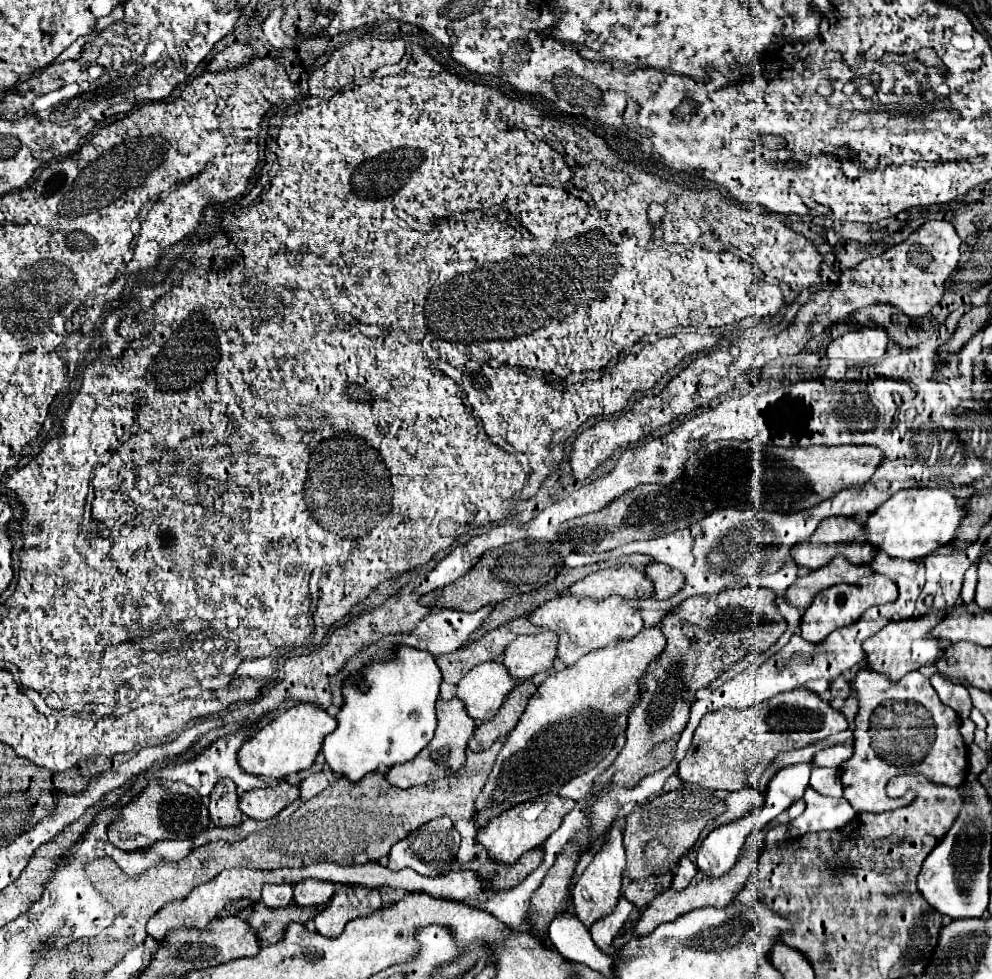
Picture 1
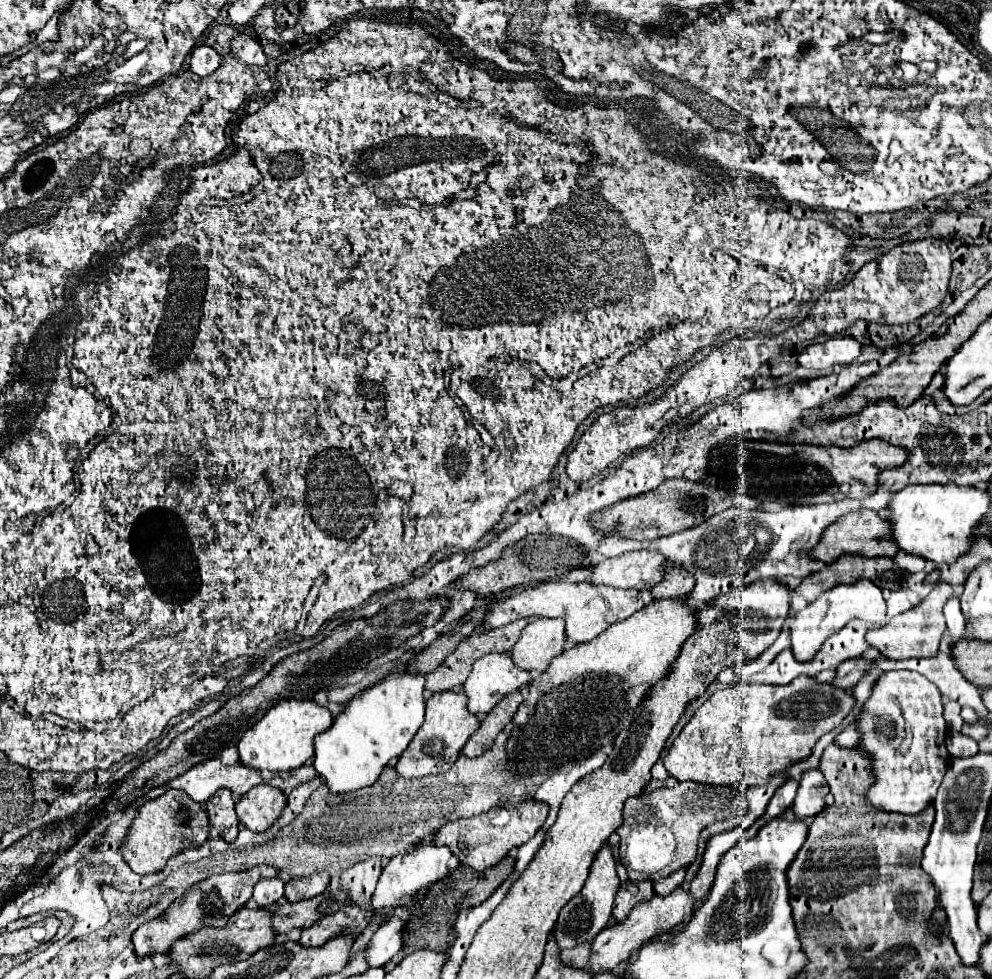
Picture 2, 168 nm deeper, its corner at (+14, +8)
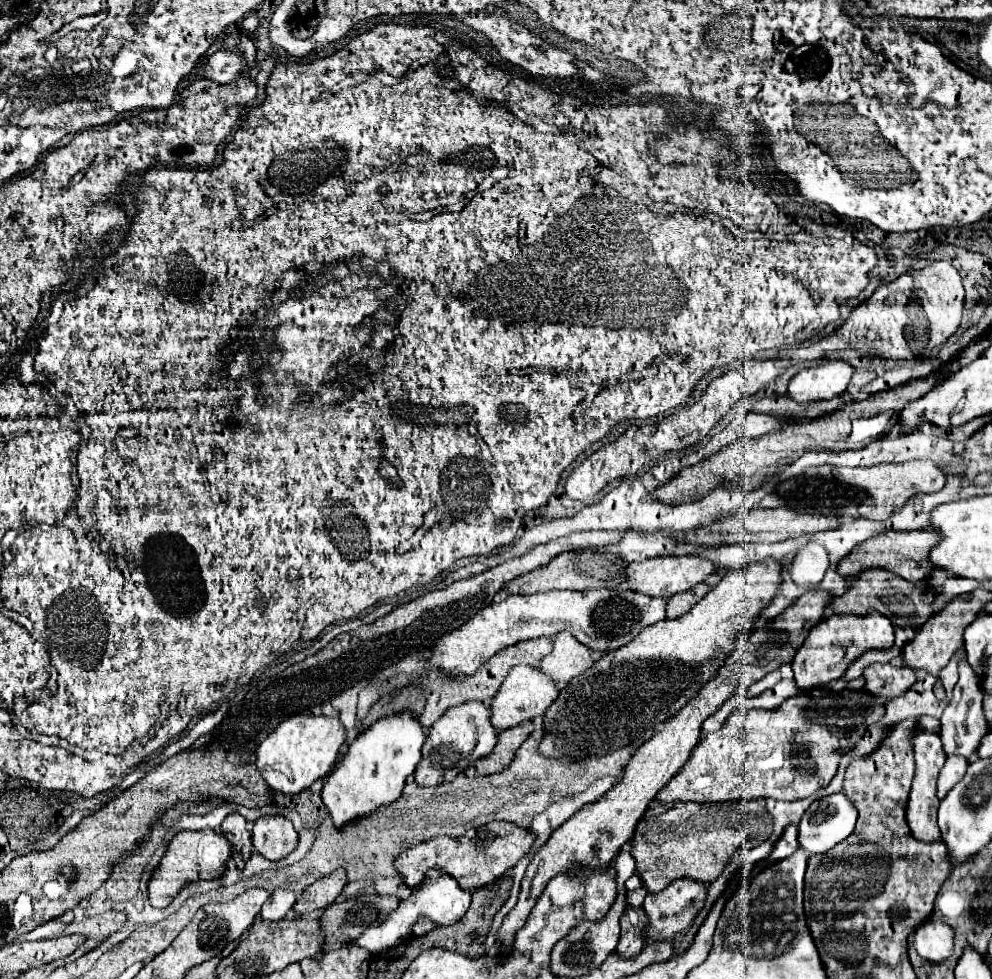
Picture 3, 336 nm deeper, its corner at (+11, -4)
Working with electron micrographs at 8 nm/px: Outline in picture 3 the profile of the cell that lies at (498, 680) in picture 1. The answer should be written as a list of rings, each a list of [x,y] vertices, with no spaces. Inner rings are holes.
[[[515,666],[507,672],[507,678],[491,698],[491,706],[489,706],[491,724],[497,732],[501,732],[523,720],[533,720],[535,716],[543,716],[543,710],[553,702],[553,698],[557,698],[557,688],[549,676],[541,674],[537,668]]]

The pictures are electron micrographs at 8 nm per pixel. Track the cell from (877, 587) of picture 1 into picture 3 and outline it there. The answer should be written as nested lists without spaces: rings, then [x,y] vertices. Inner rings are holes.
[[[869,610],[867,614],[831,614],[819,620],[805,638],[803,646],[793,658],[795,682],[799,688],[815,688],[829,684],[843,676],[849,662],[853,662],[867,648],[891,648],[893,646],[893,624],[891,620],[877,612]]]

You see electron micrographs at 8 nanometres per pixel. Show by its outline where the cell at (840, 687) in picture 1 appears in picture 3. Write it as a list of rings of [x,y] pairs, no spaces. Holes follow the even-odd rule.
[[[871,664],[863,670],[863,678],[865,692],[879,696],[881,700],[889,700],[903,694],[915,682],[915,672],[907,666]]]

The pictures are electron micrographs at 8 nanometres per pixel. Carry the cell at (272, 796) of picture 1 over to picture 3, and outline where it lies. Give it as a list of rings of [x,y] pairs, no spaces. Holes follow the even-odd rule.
[[[263,816],[251,830],[253,848],[267,860],[279,860],[297,846],[297,830],[285,816]]]

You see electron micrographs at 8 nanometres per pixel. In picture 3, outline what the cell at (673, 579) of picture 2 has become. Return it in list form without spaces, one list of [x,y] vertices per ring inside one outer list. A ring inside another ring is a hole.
[[[697,584],[687,592],[675,594],[667,600],[667,618],[679,618],[681,614],[685,614],[693,604],[697,604],[711,588],[707,584]]]

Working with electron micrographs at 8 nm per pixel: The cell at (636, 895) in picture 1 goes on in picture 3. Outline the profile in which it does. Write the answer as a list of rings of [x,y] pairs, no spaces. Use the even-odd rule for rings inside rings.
[[[627,904],[627,910],[621,916],[621,936],[617,944],[617,954],[625,958],[639,954],[639,950],[645,946],[643,932],[647,926],[649,926],[649,918],[643,906],[633,908],[631,904]]]

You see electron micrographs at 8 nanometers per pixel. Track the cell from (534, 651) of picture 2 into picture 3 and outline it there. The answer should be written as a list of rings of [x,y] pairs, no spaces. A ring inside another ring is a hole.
[[[559,632],[551,640],[553,640],[553,650],[541,660],[539,670],[547,674],[555,682],[555,686],[559,688],[565,686],[573,676],[593,666],[595,660],[591,656],[591,650],[585,648],[581,642],[577,642],[571,634]]]

